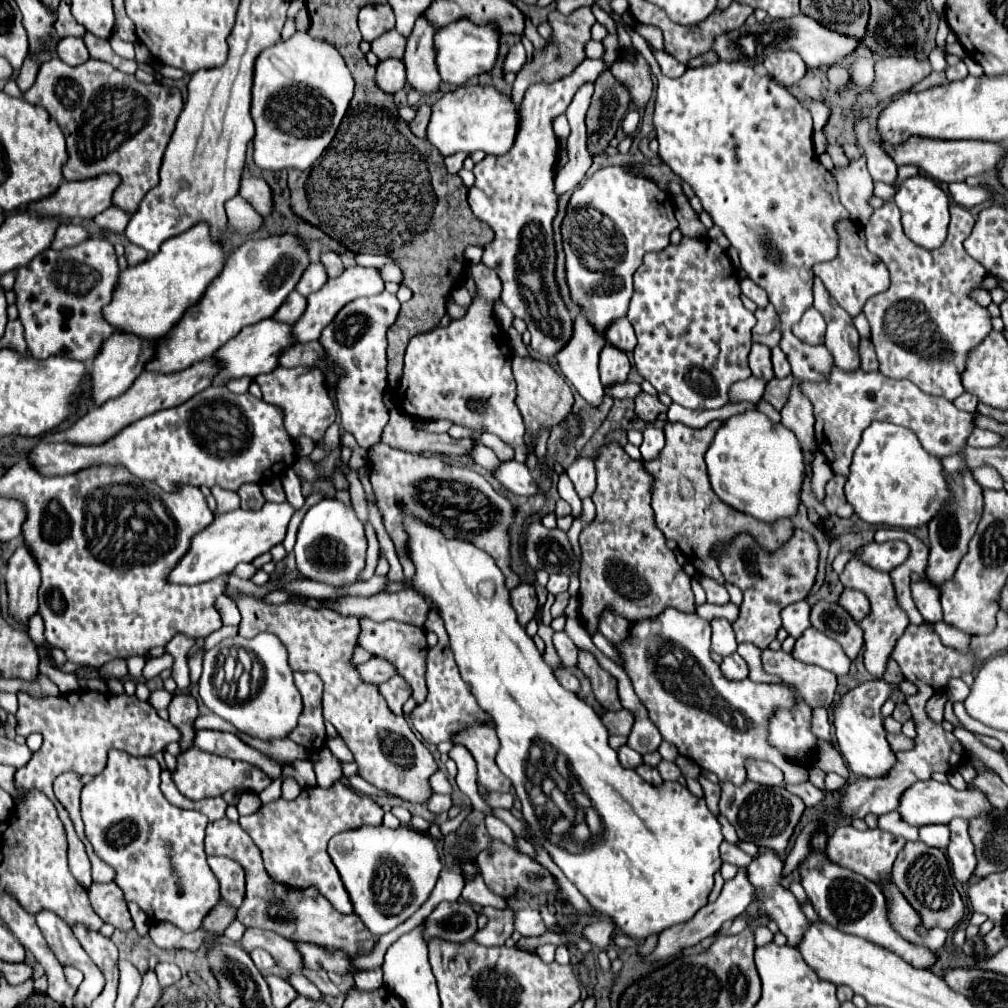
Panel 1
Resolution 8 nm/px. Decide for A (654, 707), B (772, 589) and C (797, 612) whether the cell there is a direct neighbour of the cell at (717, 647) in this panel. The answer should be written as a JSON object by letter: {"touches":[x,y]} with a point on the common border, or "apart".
{"A":{"touches":[710,637]},"B":{"touches":[734,633]},"C":"apart"}

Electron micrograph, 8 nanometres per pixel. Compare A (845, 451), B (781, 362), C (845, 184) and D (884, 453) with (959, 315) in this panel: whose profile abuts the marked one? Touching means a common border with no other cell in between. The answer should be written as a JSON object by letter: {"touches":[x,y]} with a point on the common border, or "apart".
{"A":{"touches":[915,385]},"B":"apart","C":{"touches":[868,217]},"D":"apart"}

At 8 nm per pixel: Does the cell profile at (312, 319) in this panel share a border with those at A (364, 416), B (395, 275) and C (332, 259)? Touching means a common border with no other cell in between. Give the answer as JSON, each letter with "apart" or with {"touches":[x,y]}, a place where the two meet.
{"A":{"touches":[344,306]},"B":{"touches":[380,275]},"C":{"touches":[338,275]}}

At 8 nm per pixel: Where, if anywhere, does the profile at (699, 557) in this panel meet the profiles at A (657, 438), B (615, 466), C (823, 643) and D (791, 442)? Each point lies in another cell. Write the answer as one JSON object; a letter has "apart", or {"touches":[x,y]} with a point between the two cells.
{"A":{"touches":[660,449]},"B":{"touches":[650,500]},"C":"apart","D":{"touches":[722,500]}}

